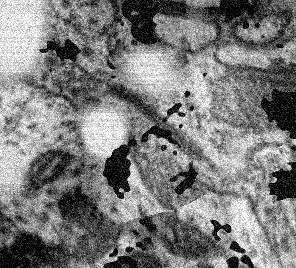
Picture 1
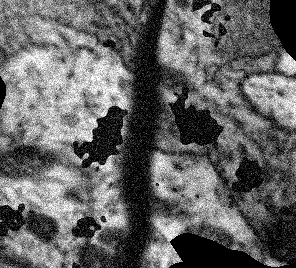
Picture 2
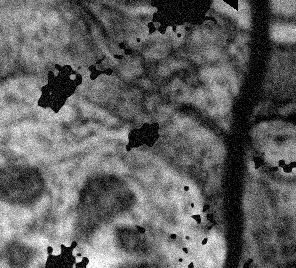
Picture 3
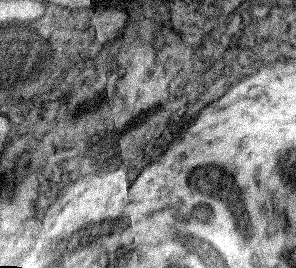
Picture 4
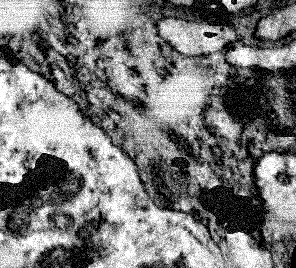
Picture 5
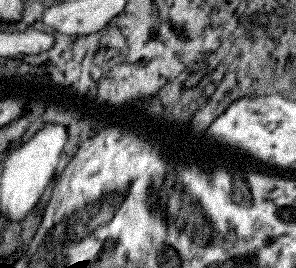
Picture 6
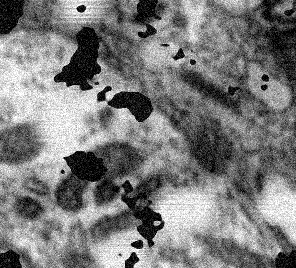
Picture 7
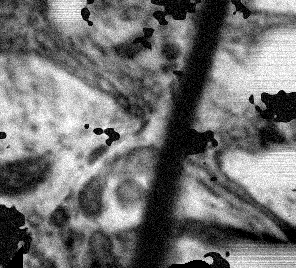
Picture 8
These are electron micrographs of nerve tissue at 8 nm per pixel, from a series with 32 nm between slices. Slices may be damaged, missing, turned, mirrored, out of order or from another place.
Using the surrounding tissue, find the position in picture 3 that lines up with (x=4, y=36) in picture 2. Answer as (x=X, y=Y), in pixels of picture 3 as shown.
(x=1, y=61)

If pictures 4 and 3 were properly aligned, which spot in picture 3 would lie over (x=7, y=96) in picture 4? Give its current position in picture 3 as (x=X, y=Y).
(x=263, y=101)

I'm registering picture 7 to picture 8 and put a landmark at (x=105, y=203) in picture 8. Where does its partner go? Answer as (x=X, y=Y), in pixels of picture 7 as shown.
(x=85, y=201)

